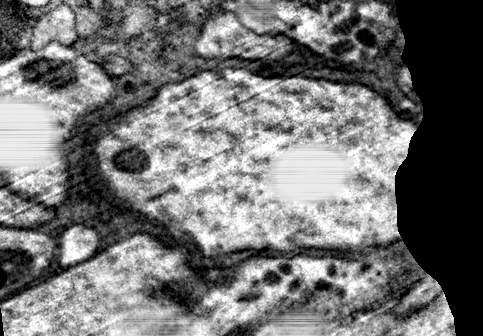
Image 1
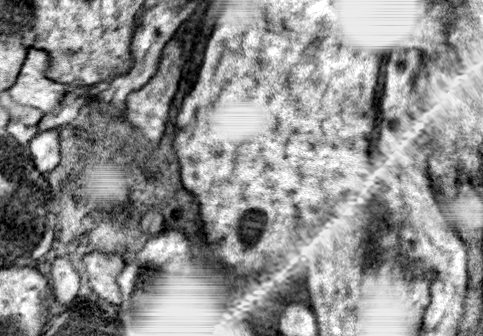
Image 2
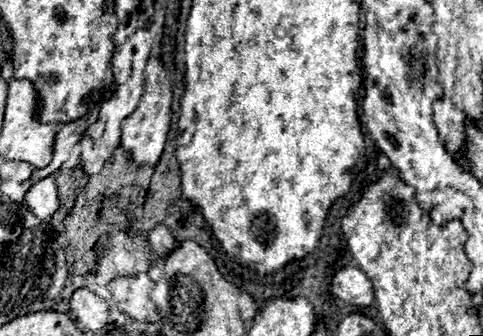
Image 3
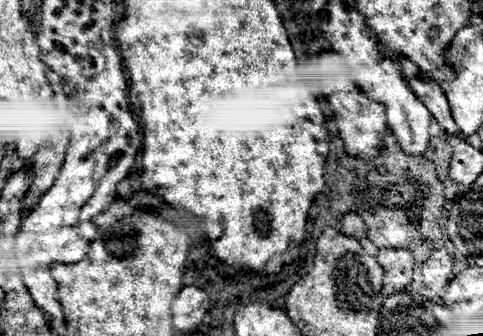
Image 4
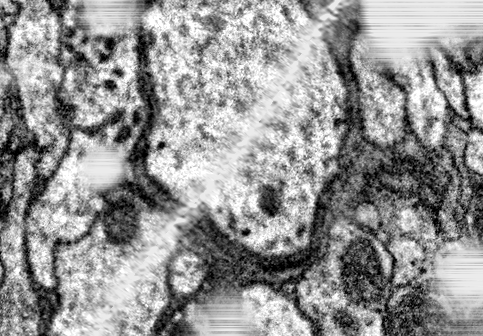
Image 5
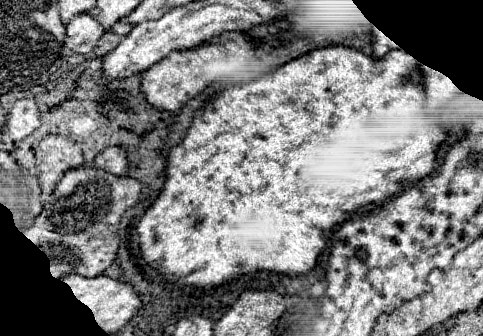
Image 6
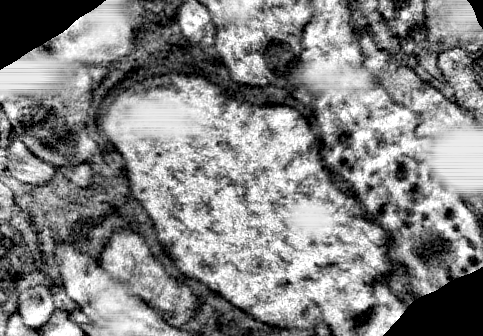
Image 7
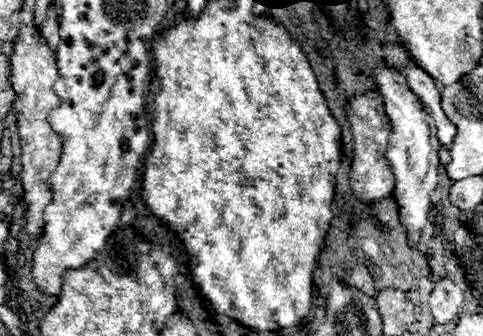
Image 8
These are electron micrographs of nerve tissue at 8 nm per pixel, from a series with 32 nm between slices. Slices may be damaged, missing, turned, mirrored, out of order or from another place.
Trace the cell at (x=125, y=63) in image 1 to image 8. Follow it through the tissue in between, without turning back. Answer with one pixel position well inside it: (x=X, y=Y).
(x=361, y=276)

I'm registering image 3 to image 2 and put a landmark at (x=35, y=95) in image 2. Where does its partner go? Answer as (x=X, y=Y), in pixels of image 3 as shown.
(x=22, y=145)

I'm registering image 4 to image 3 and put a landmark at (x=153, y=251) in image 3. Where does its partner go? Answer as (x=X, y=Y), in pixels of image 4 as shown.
(x=365, y=230)

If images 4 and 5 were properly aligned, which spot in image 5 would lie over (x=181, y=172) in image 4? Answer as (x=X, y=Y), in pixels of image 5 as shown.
(x=183, y=157)

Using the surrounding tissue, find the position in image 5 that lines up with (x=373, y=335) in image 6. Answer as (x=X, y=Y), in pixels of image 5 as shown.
(x=56, y=162)

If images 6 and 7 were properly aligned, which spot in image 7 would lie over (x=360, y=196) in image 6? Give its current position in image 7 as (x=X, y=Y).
(x=334, y=199)

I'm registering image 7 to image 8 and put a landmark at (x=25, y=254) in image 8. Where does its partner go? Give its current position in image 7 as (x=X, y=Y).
(x=349, y=3)

